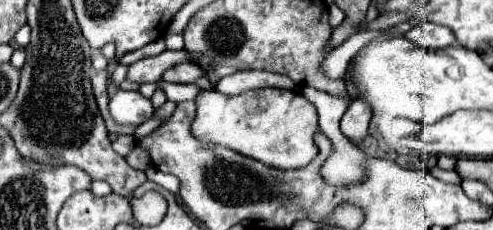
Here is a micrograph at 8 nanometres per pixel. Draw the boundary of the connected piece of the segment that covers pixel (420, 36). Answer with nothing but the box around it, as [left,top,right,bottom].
[406,21,456,49]

